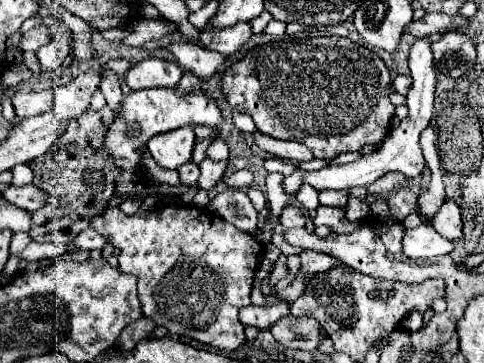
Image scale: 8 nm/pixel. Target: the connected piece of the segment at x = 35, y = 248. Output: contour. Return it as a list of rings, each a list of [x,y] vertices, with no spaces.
[[[31,241],[21,253],[17,253],[17,257],[25,261],[41,261],[51,257],[61,257],[63,253],[67,253],[67,245],[43,245],[43,243]]]

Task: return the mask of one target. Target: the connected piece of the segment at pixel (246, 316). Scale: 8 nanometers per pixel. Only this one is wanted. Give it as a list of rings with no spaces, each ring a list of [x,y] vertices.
[[[267,303],[267,305],[249,305],[241,309],[239,319],[243,325],[251,325],[257,329],[269,329],[279,317],[289,315],[287,303]]]

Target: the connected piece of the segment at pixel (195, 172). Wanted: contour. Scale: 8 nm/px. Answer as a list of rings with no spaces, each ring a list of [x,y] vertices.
[[[185,163],[185,165],[181,165],[179,167],[179,179],[181,179],[181,183],[183,185],[195,185],[197,183],[197,179],[199,179],[199,167],[195,165],[195,163]]]

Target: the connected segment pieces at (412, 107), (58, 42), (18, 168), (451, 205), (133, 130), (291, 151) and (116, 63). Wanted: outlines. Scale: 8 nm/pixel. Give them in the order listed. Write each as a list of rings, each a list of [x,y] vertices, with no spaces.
[[[423,37],[423,39],[417,39],[415,45],[411,47],[409,69],[411,69],[411,77],[413,77],[413,87],[407,93],[409,115],[401,121],[401,125],[395,131],[391,131],[385,137],[381,147],[375,153],[359,157],[357,161],[347,163],[347,165],[329,165],[329,167],[319,169],[319,171],[297,169],[293,175],[285,177],[283,183],[281,183],[283,193],[287,197],[297,197],[297,193],[299,193],[299,189],[303,185],[311,185],[317,191],[323,191],[323,189],[337,189],[337,191],[345,189],[347,191],[347,189],[353,189],[353,187],[369,187],[379,177],[383,177],[383,175],[387,175],[391,171],[403,173],[405,177],[417,177],[423,171],[425,159],[423,159],[423,153],[421,153],[421,147],[419,147],[419,135],[429,125],[429,121],[433,117],[433,99],[435,99],[435,83],[437,83],[429,45],[431,45],[431,41],[427,37]]]
[[[61,31],[55,33],[51,37],[51,41],[37,51],[37,57],[43,65],[43,73],[49,73],[49,71],[57,69],[69,53],[71,53],[71,37],[67,37]]]
[[[15,165],[13,169],[13,185],[25,185],[33,181],[33,171],[29,169],[29,165]]]
[[[447,199],[439,211],[433,215],[433,221],[431,225],[435,227],[435,231],[451,241],[459,239],[461,237],[461,227],[463,227],[463,221],[461,221],[461,209],[455,201]]]
[[[147,89],[147,91],[133,91],[123,99],[123,109],[111,123],[111,129],[105,137],[105,149],[111,153],[115,165],[119,165],[119,185],[117,193],[131,193],[141,195],[155,187],[155,183],[133,183],[135,177],[139,177],[139,163],[141,163],[141,145],[147,145],[147,141],[165,131],[179,129],[183,125],[207,125],[217,127],[223,121],[219,105],[205,93],[205,91],[193,91],[193,93],[179,93],[177,89]]]
[[[255,133],[253,137],[261,149],[265,149],[267,153],[271,153],[279,159],[285,159],[285,161],[311,161],[311,159],[315,159],[313,153],[303,143],[297,143],[297,141],[287,143],[287,141],[267,137],[263,133]]]
[[[111,59],[111,61],[105,63],[105,67],[111,69],[111,71],[115,71],[119,77],[125,77],[125,73],[131,67],[131,61],[127,61],[127,59]]]

